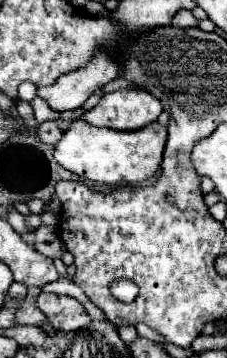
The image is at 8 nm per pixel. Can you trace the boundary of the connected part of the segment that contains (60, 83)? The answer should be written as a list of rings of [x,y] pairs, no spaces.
[[[98,50],[88,62],[88,66],[64,74],[52,86],[38,88],[38,96],[48,102],[48,106],[56,112],[80,108],[94,90],[102,88],[106,82],[118,76],[120,68],[108,56],[106,50]]]

